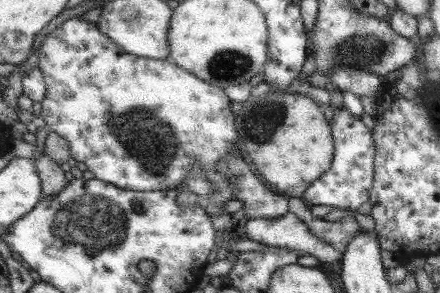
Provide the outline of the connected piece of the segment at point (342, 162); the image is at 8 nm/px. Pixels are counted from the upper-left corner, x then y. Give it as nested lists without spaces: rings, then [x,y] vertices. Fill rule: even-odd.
[[[343,107],[333,109],[332,136],[334,137],[335,152],[332,166],[311,186],[303,192],[306,202],[316,206],[334,206],[334,208],[356,210],[362,202],[368,200],[368,188],[374,182],[373,156],[375,146],[371,130],[358,118],[350,116]]]

